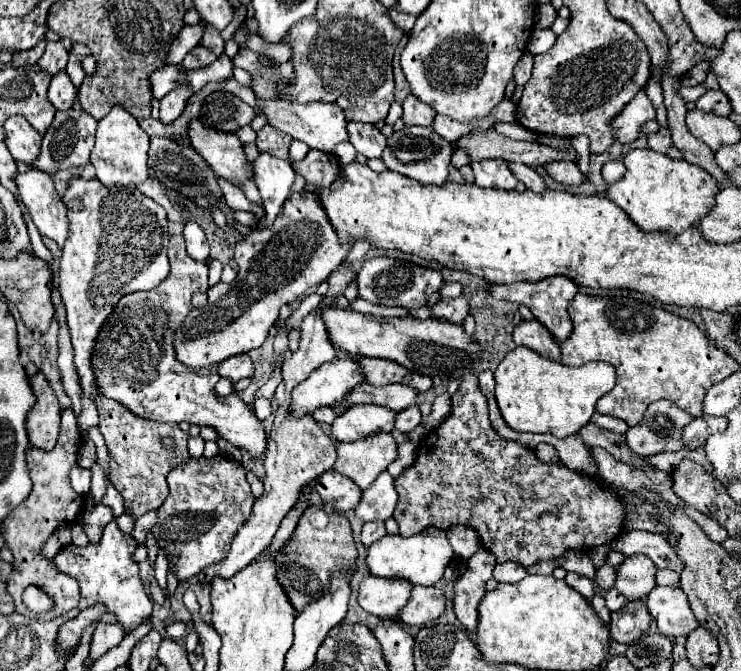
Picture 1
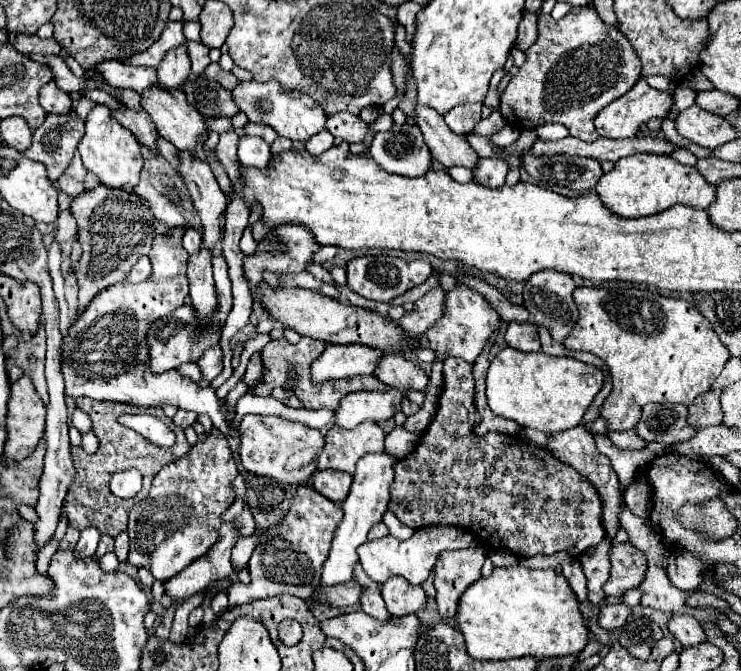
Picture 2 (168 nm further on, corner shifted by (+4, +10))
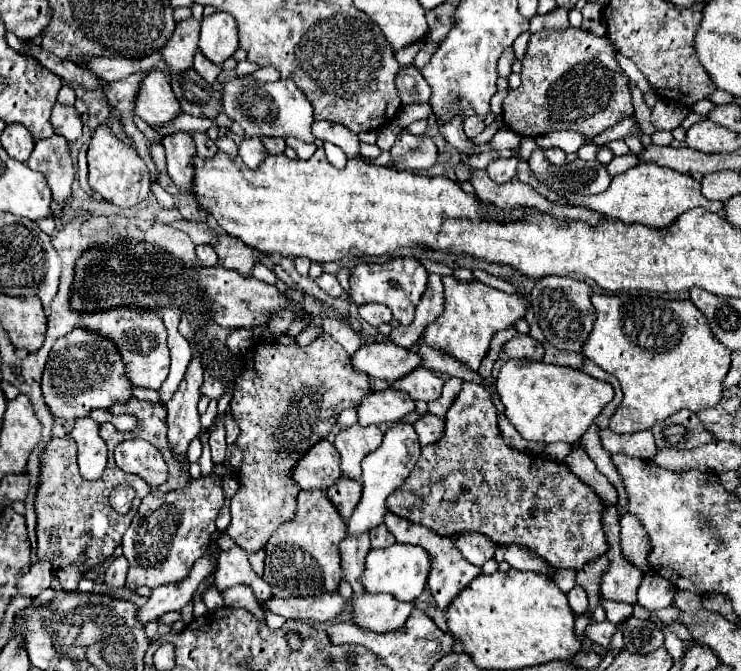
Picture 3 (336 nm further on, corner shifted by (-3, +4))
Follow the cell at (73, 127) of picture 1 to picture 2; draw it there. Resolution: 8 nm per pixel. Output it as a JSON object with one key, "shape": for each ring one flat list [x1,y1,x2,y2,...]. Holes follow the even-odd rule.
{"shape":[[75,110,71,114,47,114,45,122,33,132,31,148,23,154,45,164,49,180,55,182,69,166,83,134,85,120]]}

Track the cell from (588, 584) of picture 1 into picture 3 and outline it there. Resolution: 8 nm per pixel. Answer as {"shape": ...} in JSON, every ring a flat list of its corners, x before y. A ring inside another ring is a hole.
{"shape":[[574,586,566,596,568,596,568,604,576,616,580,616,588,610,588,598,586,598,586,592,582,586]]}

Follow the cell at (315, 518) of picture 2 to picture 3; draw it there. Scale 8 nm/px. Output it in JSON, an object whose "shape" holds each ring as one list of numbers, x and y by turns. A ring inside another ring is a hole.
{"shape":[[300,490,296,496,296,516,282,524,266,544,264,580,278,598,318,596,334,592,342,580,338,544,346,536,346,524,322,490]]}

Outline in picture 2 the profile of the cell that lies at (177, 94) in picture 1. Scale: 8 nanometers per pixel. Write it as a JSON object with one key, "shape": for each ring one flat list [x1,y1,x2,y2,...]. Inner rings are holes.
{"shape":[[185,46,169,50,169,54,165,54,163,62,157,66,159,86,163,90,179,88,181,84,187,82,189,74,191,74,191,60,187,56,187,48]]}

